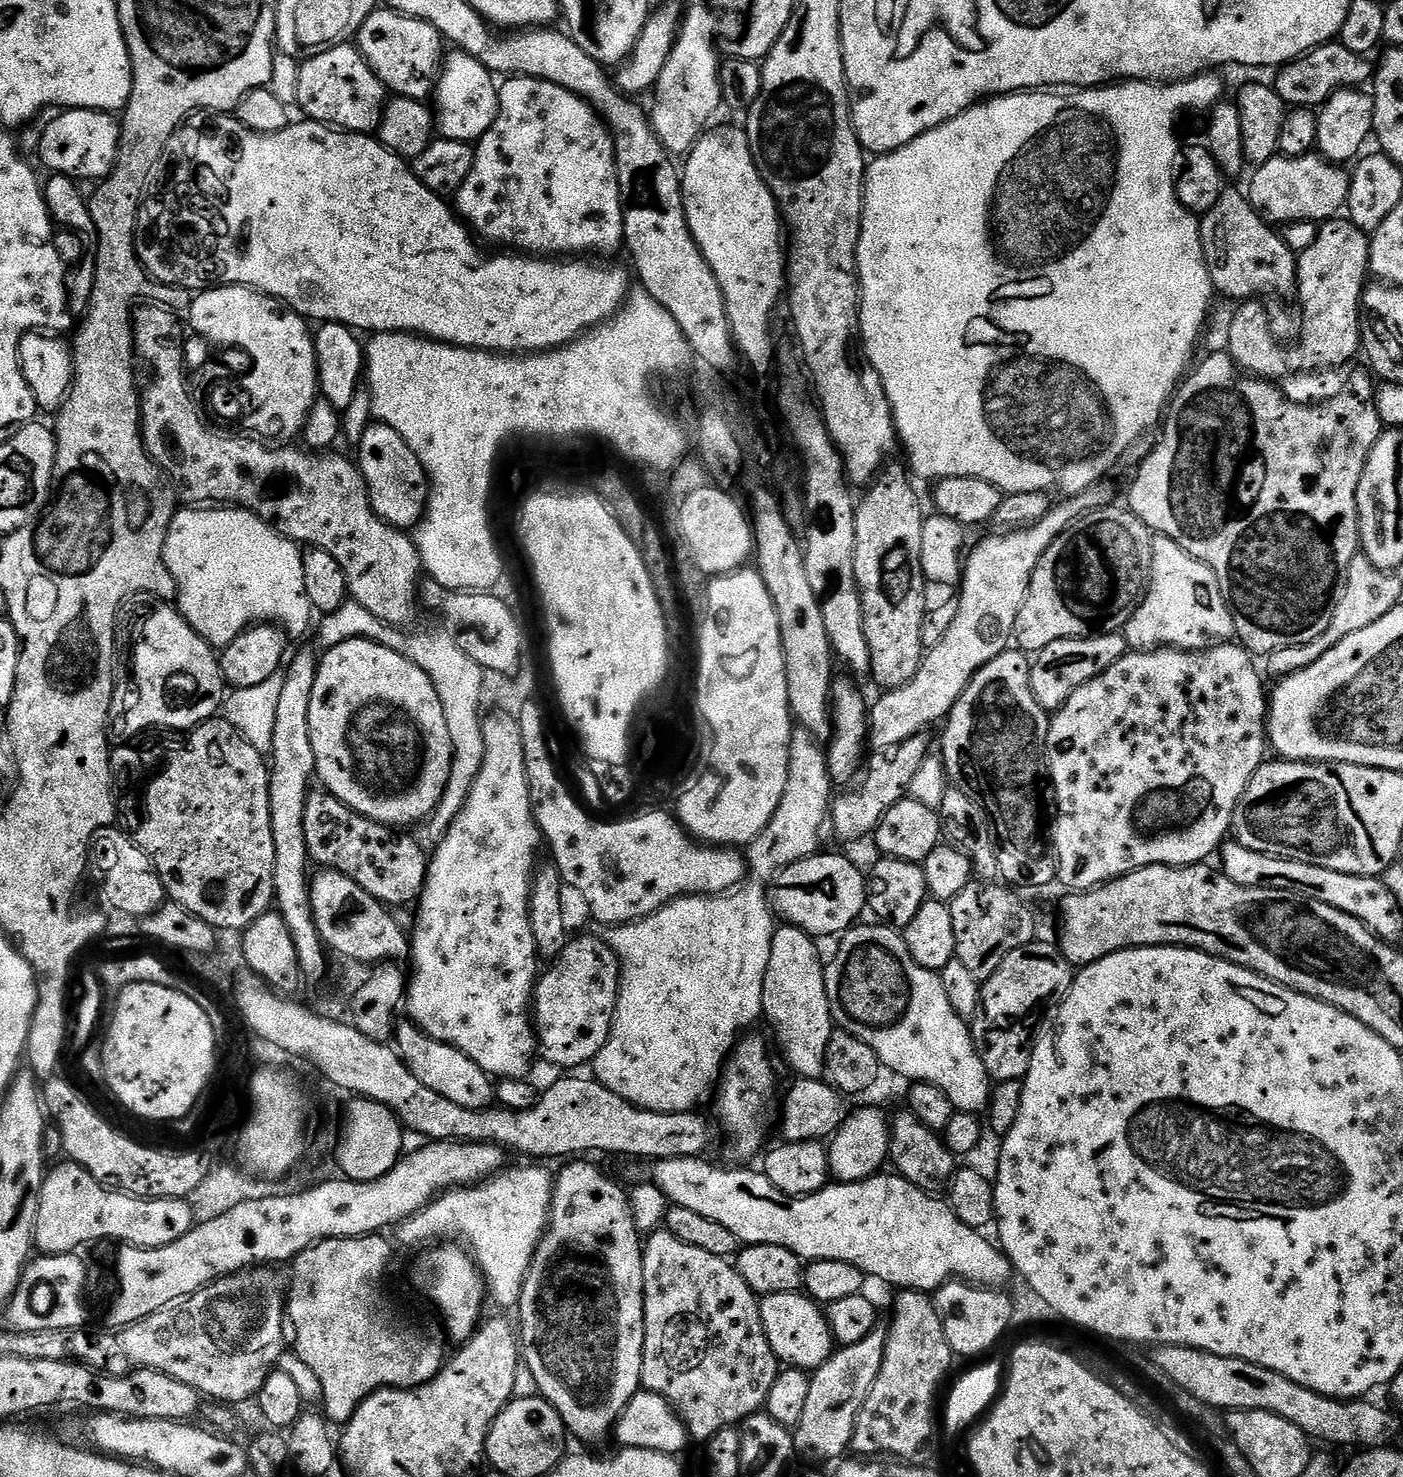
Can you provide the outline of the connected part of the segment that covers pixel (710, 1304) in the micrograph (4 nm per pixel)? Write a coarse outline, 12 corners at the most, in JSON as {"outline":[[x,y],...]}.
{"outline":[[643,1241],[640,1383],[693,1441],[782,1365],[725,1257]]}

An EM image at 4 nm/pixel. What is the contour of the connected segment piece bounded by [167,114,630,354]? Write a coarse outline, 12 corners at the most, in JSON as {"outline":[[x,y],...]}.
{"outline":[[375,135],[180,136],[224,286],[312,322],[529,354],[627,267],[487,256]]}

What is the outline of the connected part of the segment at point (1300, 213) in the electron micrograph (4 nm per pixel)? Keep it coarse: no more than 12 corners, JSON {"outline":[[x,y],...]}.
{"outline":[[1319,154],[1259,165],[1246,195],[1269,225],[1327,222],[1349,173]]}

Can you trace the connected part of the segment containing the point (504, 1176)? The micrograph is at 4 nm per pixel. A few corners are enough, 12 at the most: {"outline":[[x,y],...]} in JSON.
{"outline":[[509,1167],[403,1220],[404,1244],[466,1246],[515,1309],[553,1173]]}

